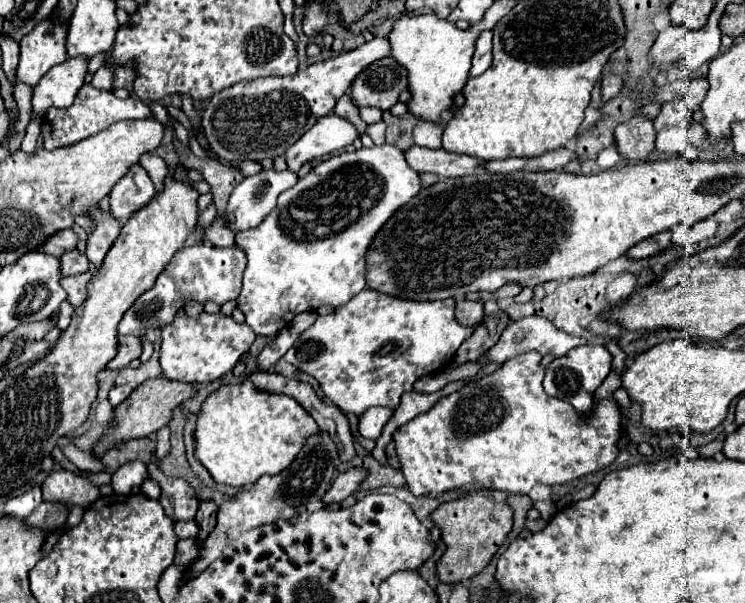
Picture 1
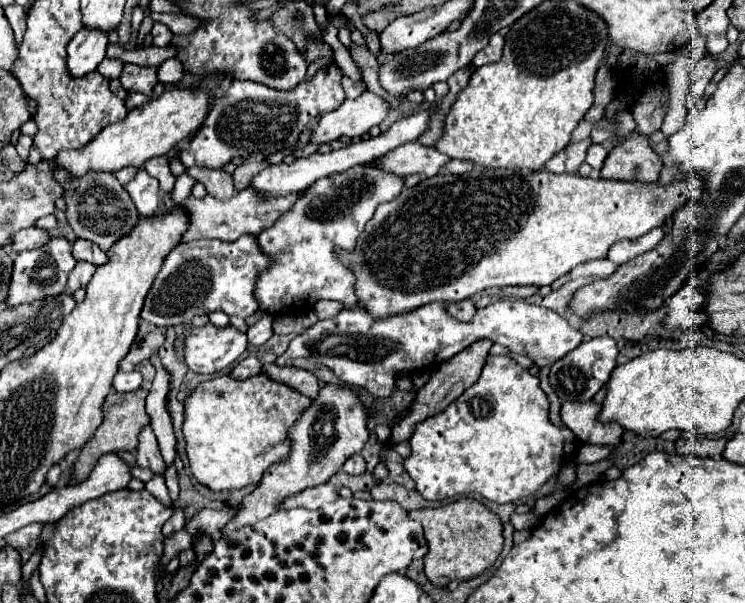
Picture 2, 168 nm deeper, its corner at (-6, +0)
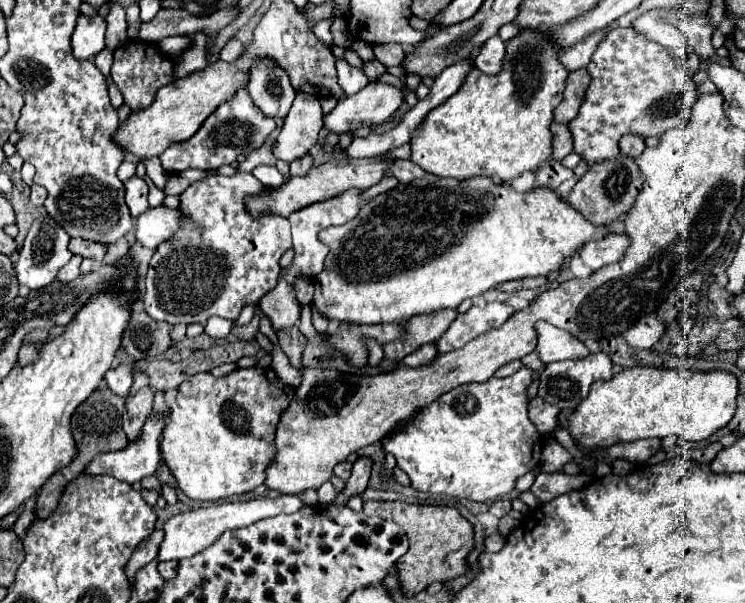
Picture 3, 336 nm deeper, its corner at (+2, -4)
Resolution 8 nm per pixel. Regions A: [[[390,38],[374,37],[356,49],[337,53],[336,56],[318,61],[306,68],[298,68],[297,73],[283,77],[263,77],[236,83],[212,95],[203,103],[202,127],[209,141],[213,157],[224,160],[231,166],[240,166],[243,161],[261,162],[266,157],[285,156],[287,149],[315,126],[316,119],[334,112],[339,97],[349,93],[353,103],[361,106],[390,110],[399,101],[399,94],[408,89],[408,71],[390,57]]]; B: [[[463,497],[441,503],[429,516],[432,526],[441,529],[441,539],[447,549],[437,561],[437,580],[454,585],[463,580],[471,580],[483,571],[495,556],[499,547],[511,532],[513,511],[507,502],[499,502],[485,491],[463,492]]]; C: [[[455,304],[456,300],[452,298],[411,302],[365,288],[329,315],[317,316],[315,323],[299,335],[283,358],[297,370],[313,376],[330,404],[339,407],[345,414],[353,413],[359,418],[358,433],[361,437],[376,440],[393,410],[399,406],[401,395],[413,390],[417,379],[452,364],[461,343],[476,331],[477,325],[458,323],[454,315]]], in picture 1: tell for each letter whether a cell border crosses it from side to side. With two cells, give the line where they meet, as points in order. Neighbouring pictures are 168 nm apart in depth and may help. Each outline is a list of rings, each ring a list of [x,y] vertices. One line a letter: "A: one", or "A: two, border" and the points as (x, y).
A: two, border (389, 56), (378, 58), (367, 66), (352, 81), (349, 92)
B: one
C: two, border (392, 410), (385, 406), (372, 406), (358, 417)

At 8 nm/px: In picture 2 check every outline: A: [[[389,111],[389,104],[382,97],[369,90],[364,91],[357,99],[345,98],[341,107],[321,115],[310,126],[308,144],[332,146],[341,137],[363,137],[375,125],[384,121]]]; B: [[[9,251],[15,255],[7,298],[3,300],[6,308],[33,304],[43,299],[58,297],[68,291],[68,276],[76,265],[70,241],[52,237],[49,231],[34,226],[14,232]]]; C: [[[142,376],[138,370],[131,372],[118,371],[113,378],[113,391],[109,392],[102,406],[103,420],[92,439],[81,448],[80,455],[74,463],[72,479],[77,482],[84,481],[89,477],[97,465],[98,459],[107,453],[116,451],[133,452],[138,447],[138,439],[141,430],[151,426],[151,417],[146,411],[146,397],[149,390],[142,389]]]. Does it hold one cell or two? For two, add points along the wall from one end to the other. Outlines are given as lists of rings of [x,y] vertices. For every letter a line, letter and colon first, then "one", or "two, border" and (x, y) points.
A: one
B: two, border (52, 237), (40, 247), (23, 249), (15, 254)
C: two, border (140, 388), (128, 392), (113, 391)

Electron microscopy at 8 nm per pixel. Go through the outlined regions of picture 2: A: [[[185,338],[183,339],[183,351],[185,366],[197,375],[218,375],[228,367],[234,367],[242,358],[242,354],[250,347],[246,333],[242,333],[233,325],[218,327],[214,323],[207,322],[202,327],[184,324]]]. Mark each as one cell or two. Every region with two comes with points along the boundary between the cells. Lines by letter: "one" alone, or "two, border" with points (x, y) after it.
A: one

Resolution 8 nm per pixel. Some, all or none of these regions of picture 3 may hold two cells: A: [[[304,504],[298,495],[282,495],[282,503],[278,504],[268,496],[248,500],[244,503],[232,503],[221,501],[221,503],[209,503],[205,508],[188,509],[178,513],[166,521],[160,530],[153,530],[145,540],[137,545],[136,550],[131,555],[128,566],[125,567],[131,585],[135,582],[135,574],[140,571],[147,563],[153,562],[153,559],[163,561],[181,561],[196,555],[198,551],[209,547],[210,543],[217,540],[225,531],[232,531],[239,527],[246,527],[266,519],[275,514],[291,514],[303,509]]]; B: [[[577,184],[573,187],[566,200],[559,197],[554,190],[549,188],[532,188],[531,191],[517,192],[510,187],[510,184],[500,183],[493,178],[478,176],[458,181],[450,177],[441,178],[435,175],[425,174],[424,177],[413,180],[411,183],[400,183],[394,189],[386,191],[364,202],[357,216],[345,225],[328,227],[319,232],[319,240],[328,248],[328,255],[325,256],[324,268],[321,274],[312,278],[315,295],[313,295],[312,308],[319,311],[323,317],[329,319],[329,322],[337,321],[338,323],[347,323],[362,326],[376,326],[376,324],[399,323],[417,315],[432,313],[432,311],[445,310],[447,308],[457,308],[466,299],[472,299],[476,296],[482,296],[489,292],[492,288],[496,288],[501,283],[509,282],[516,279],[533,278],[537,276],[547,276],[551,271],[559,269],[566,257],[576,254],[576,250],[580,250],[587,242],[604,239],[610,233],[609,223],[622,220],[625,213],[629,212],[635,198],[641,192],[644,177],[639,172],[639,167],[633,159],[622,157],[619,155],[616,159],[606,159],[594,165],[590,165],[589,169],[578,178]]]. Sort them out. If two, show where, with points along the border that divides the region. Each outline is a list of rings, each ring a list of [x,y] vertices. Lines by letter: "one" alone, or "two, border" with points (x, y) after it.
A: two, border (161, 529), (163, 536), (157, 549), (156, 558)
B: two, border (565, 200), (595, 225), (605, 226)

